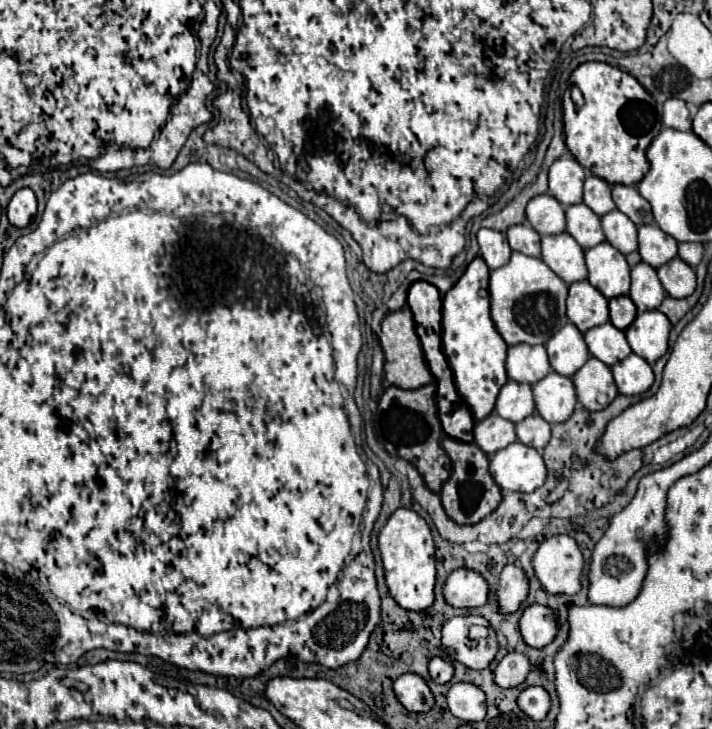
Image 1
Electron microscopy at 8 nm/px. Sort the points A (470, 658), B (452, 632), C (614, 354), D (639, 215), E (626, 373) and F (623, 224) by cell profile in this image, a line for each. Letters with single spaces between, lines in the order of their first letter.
A B
C
D
E
F

